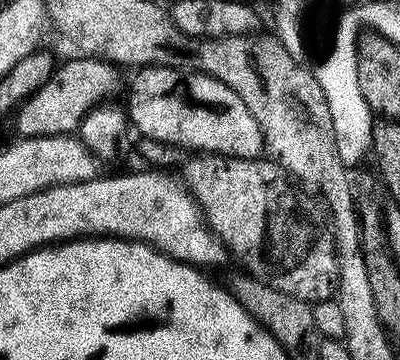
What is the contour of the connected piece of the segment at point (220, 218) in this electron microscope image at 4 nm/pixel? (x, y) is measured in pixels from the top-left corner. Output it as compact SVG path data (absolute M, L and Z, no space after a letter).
M196 153L191 158L184 167L182 182L196 199L212 234L223 241L229 256L233 260L237 259L247 274L261 279L263 283L282 293L290 293L290 297L298 297L309 305L335 296L338 273L336 250L330 223L319 198L297 186L288 172L268 157L230 159L211 153Z

